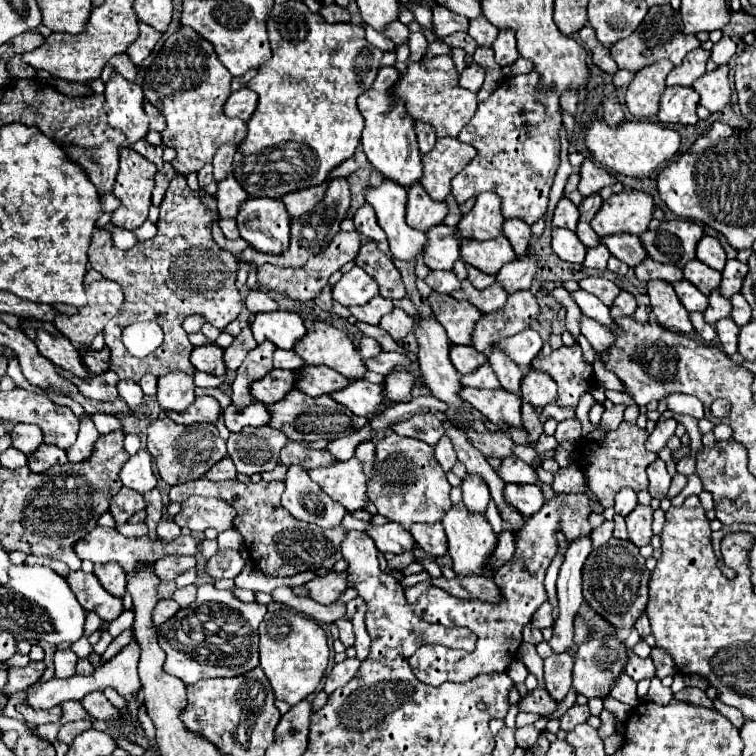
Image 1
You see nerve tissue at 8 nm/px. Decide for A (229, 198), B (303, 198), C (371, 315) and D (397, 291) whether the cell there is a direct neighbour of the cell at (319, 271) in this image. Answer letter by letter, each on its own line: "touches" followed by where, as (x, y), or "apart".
A: apart
B: apart
C: apart
D: touches (357, 253)

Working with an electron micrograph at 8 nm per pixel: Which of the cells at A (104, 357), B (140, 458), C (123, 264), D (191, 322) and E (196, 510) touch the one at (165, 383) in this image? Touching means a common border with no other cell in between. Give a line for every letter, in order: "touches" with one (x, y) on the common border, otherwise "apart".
A: apart
B: apart
C: touches (175, 371)
D: apart
E: apart

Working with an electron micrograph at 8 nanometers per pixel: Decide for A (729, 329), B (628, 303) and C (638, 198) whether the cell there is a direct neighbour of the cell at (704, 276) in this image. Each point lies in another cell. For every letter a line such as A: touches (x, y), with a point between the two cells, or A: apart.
A: apart
B: apart
C: apart

